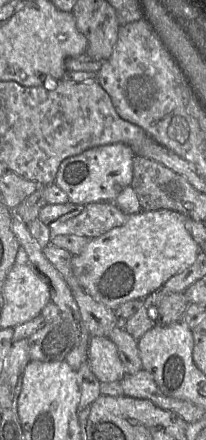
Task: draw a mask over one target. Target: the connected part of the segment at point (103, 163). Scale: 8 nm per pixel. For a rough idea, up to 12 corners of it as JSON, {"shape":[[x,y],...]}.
{"shape":[[124,143],[64,159],[54,184],[73,204],[114,202],[131,185]]}

